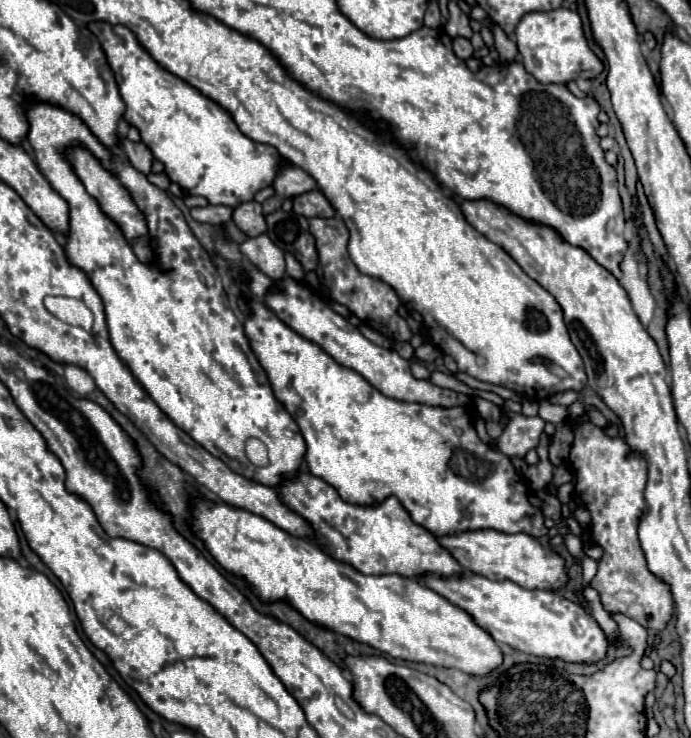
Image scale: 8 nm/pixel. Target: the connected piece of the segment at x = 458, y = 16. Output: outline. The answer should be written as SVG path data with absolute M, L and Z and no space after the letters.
M449 1L449 21L445 23L445 31L449 37L465 37L471 39L473 31L469 27L469 17L457 7L457 3Z

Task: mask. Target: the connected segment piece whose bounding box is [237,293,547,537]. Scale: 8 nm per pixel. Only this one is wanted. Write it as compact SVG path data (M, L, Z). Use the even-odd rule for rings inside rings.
M241 293L237 297L237 309L241 311L243 315L243 329L245 329L245 335L251 343L251 349L257 357L257 361L261 363L261 367L265 369L267 377L269 377L269 383L273 387L273 393L275 397L283 403L283 407L287 409L287 413L295 419L295 423L299 425L301 429L301 435L305 439L305 445L307 445L307 451L305 451L305 463L309 467L309 471L323 479L325 483L329 483L331 487L337 489L339 497L347 503L355 503L355 505L375 505L379 501L383 501L385 497L389 495L395 495L401 505L409 511L411 519L425 527L429 533L433 535L451 535L451 533L459 533L459 531L469 531L469 529L495 529L495 531L501 531L501 533L527 533L531 537L541 537L541 535L547 535L547 529L543 525L543 515L537 507L533 507L527 497L529 497L529 487L527 483L523 481L523 477L517 475L515 467L511 465L509 457L505 457L501 451L497 451L495 447L483 443L479 437L477 437L477 431L473 427L473 421L467 413L465 407L433 407L433 405L423 405L423 403L407 403L407 401L397 401L397 399L391 399L391 397L385 397L383 393L379 393L373 385L369 385L359 373L355 373L353 369L347 369L347 367L341 367L339 363L333 361L331 355L327 355L317 343L311 343L309 339L301 337L297 331L289 329L281 319L277 319L277 315L273 315L273 311L269 311L261 301L249 297L247 293Z

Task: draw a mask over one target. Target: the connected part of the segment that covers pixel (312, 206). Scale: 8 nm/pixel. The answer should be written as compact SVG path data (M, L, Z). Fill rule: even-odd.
M313 189L313 191L307 191L303 195L297 195L293 199L293 211L295 213L301 213L305 217L333 217L335 215L335 209L331 213L331 205L329 201L325 199L325 195L319 191L319 189Z

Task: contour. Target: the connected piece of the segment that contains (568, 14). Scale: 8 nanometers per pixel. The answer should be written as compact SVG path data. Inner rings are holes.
M559 7L545 13L527 13L515 29L515 39L525 69L541 83L567 83L583 73L593 71L597 77L603 71L603 63L587 45L581 19L575 11Z

